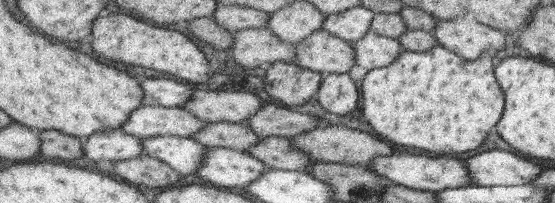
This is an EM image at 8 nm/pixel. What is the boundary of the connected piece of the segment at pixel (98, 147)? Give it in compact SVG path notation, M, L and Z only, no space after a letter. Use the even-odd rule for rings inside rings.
M124 130L98 131L84 139L84 152L94 161L128 161L144 155L144 139L132 136Z

